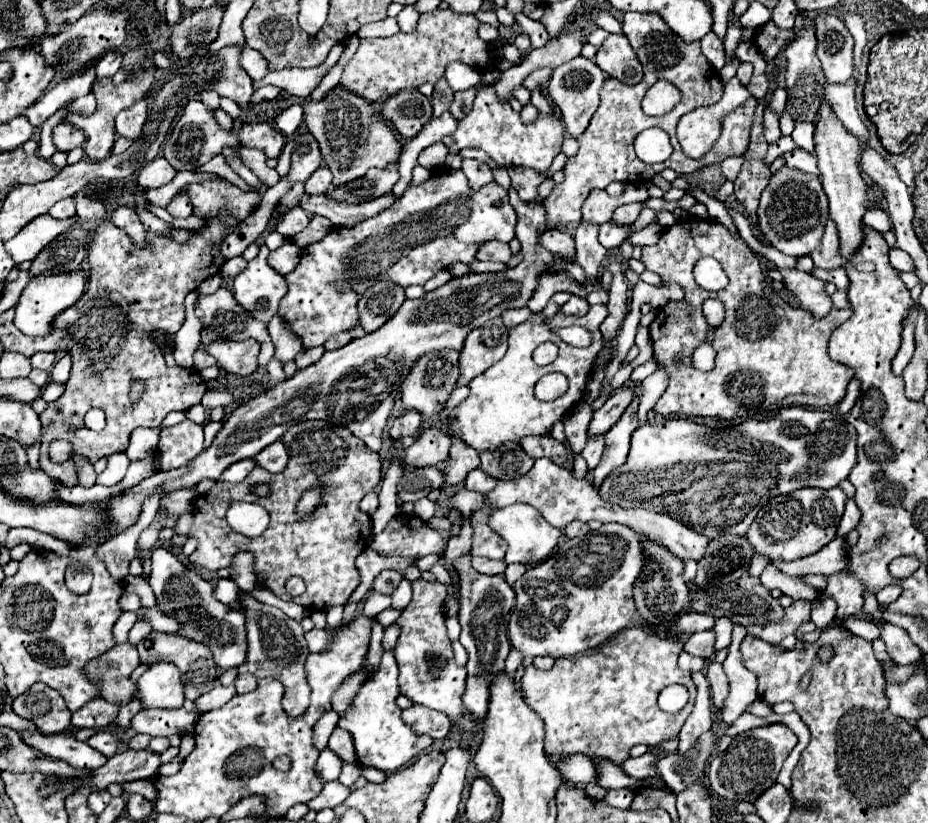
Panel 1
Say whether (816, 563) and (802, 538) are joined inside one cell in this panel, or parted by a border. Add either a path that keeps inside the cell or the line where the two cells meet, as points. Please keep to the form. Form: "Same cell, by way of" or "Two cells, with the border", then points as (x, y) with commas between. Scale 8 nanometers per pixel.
Two cells, with the border (771, 564), (777, 560), (790, 562), (813, 555), (820, 552), (824, 545), (833, 541), (834, 537), (837, 536)

